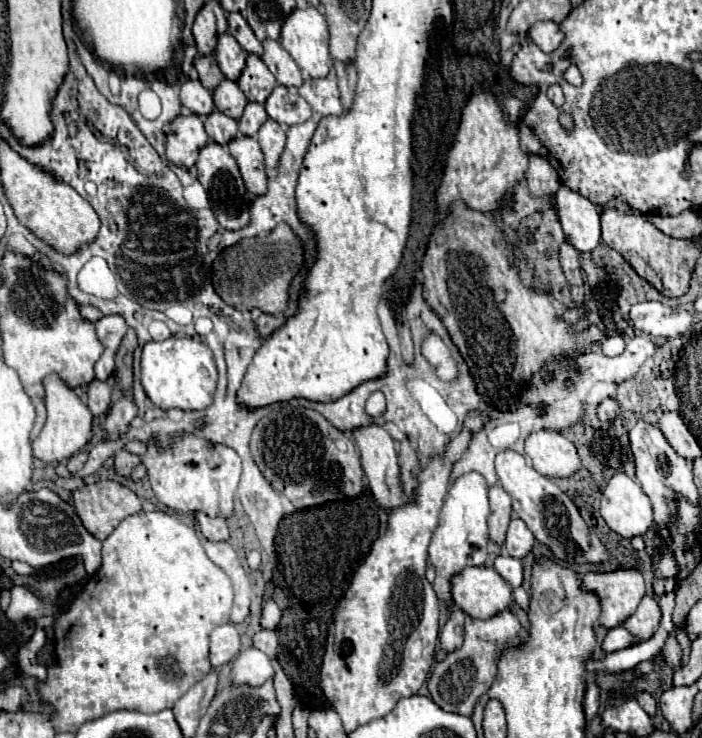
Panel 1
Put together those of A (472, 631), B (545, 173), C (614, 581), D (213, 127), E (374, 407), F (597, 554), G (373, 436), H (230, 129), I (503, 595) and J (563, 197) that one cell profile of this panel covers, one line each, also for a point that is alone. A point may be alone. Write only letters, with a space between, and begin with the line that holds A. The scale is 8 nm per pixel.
A
B
C
D H
E
F
G
I
J

